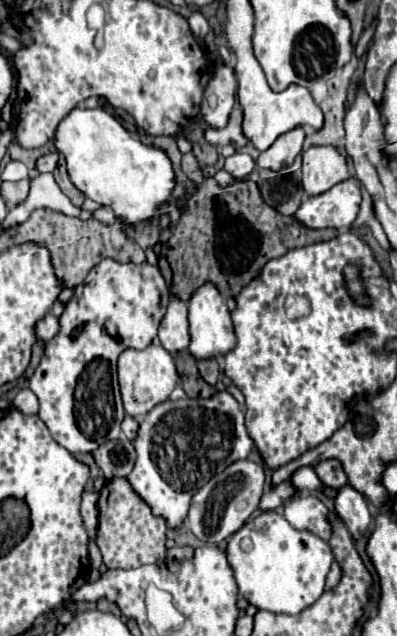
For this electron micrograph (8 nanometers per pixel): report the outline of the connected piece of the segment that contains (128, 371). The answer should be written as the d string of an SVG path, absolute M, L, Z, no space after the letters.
M151 343L143 351L135 351L135 349L123 351L119 355L117 375L119 375L119 387L121 387L121 399L123 399L125 413L135 419L141 419L155 405L163 403L179 381L173 357L159 343Z

